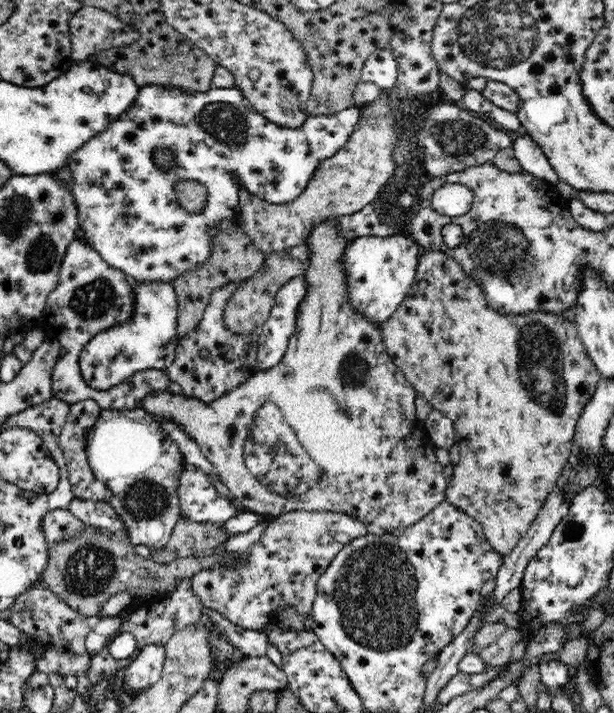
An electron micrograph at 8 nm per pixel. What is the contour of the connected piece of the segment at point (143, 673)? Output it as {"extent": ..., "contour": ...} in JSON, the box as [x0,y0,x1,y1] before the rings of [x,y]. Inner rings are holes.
{"extent":[123,643,165,694],"contour":[[[158,643],[148,644],[134,656],[133,661],[124,668],[123,682],[132,694],[138,694],[160,680],[164,661],[165,646]]]}

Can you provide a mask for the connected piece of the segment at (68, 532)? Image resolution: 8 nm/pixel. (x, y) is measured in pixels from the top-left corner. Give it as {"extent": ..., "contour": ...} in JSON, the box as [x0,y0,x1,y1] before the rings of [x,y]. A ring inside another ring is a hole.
{"extent":[41,508,86,543],"contour":[[[68,508],[49,511],[41,518],[41,532],[50,543],[66,540],[85,526],[86,524],[70,513]]]}

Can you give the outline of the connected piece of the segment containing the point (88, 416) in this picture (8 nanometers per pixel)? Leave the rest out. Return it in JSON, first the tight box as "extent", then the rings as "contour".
{"extent":[57,399,112,503],"contour":[[[91,399],[79,401],[69,406],[68,416],[64,426],[61,427],[60,438],[57,439],[57,445],[65,458],[68,478],[71,484],[72,495],[79,501],[97,501],[108,503],[112,499],[112,492],[108,486],[100,482],[92,472],[92,467],[88,462],[87,455],[87,433],[99,421],[100,413],[103,409]]]}

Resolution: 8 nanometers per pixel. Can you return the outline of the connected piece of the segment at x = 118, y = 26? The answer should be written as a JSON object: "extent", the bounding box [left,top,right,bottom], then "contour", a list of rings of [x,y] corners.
{"extent":[69,6,138,61],"contour":[[[83,6],[69,19],[71,60],[85,61],[108,47],[124,46],[138,38],[130,25],[105,13],[100,8]]]}

